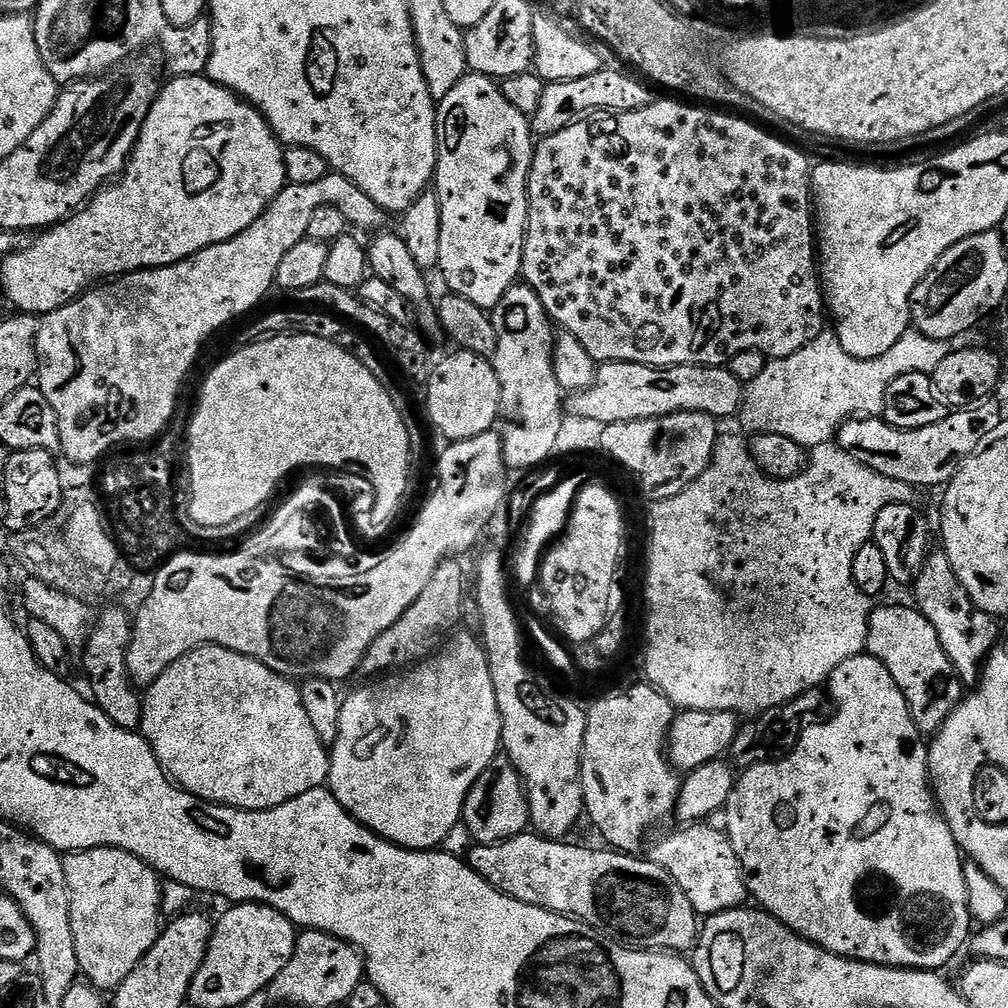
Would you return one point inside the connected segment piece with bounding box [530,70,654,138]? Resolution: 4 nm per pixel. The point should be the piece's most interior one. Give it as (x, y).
(563, 103)

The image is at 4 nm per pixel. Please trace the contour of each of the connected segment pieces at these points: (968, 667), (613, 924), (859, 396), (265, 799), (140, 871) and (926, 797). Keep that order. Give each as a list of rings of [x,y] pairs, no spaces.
[[[943,550],[929,551],[916,579],[914,591],[915,607],[919,608],[926,622],[934,626],[938,642],[942,642],[942,650],[946,650],[946,658],[950,658],[953,673],[965,685],[979,684],[984,662],[996,646],[997,621],[987,612],[981,612],[970,594],[966,594],[962,582],[958,582],[958,574],[954,574],[954,566],[950,566],[950,558],[946,558]]]
[[[525,830],[497,844],[472,846],[466,862],[502,894],[530,906],[573,916],[609,941],[673,954],[687,953],[695,945],[697,914],[690,906],[690,898],[686,898],[676,879],[665,868],[651,858],[639,860],[641,857],[636,854],[568,843],[548,840]]]
[[[825,330],[814,342],[806,342],[802,350],[769,359],[766,370],[746,385],[738,421],[745,433],[782,434],[782,438],[798,442],[805,450],[831,444],[846,421],[883,417],[886,390],[890,390],[894,378],[902,378],[902,374],[931,376],[942,358],[953,351],[947,340],[926,338],[926,334],[909,330],[886,354],[878,358],[854,358],[854,354],[842,350],[835,331]]]
[[[205,644],[203,648],[187,652],[185,656],[178,658],[178,662],[171,664],[153,684],[147,685],[143,701],[142,735],[144,741],[154,750],[162,770],[167,774],[169,780],[179,788],[184,788],[190,794],[194,794],[199,800],[205,800],[211,804],[224,804],[227,808],[261,812],[282,806],[282,802],[290,802],[290,798],[298,798],[298,794],[306,794],[306,790],[323,788],[327,785],[330,752],[318,738],[318,734],[310,722],[310,717],[306,715],[306,709],[302,707],[299,687],[289,677],[278,675],[274,670],[270,670],[270,666],[262,666],[262,662],[258,662],[246,654],[238,654],[234,650],[220,648],[216,644]]]
[[[96,847],[67,853],[63,860],[63,873],[66,874],[71,929],[80,971],[99,991],[114,990],[136,969],[162,930],[161,877],[136,855],[116,847]]]
[[[861,654],[842,662],[842,666],[838,666],[838,670],[834,670],[829,678],[826,688],[830,696],[832,691],[832,696],[836,699],[836,716],[830,717],[825,724],[809,723],[800,733],[800,740],[788,756],[743,769],[732,788],[727,806],[727,833],[740,859],[740,866],[744,869],[749,897],[753,901],[756,899],[755,903],[763,911],[771,914],[774,919],[781,920],[803,940],[817,944],[836,956],[843,956],[846,960],[881,964],[887,968],[943,969],[943,964],[950,963],[959,954],[960,947],[969,943],[974,921],[966,898],[966,860],[960,847],[954,842],[954,834],[950,834],[950,826],[946,826],[944,815],[937,808],[936,798],[932,795],[932,785],[928,778],[928,744],[914,726],[914,718],[910,718],[910,710],[898,682],[894,682],[890,670],[886,670],[886,666],[878,662],[878,658]]]

